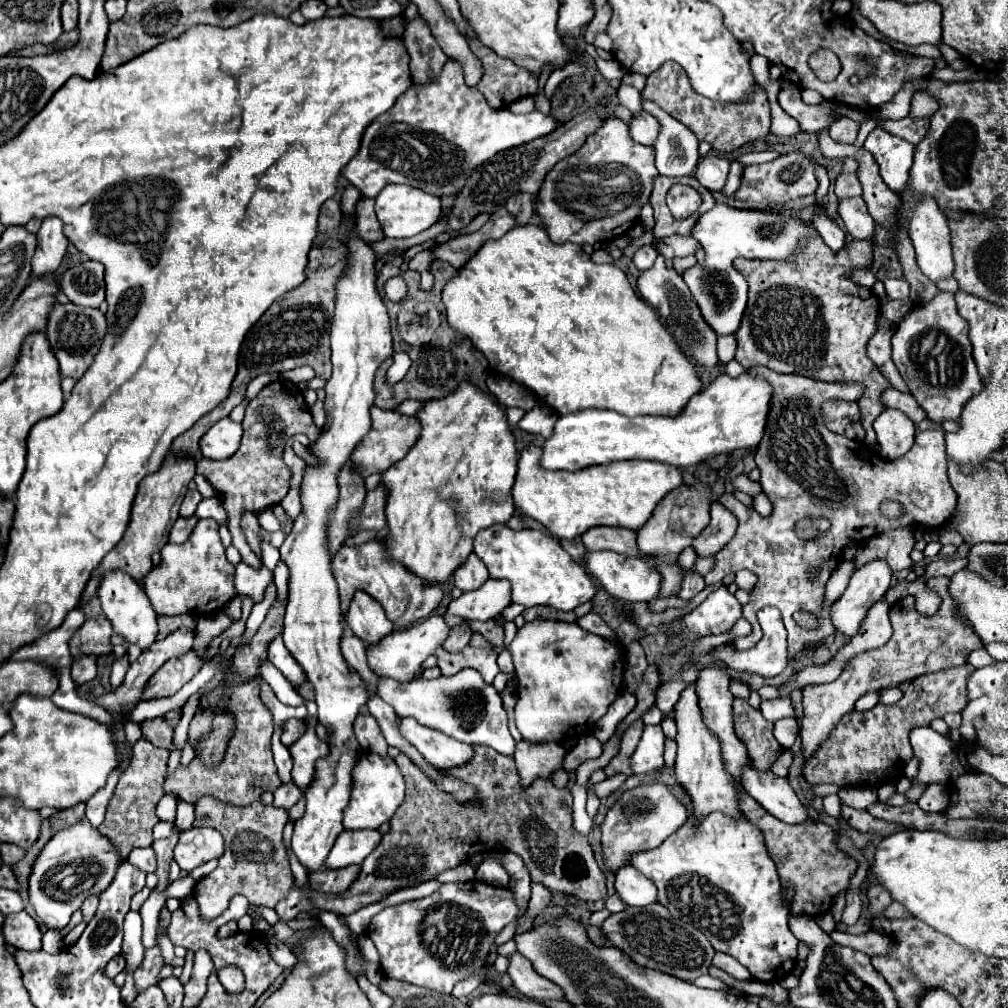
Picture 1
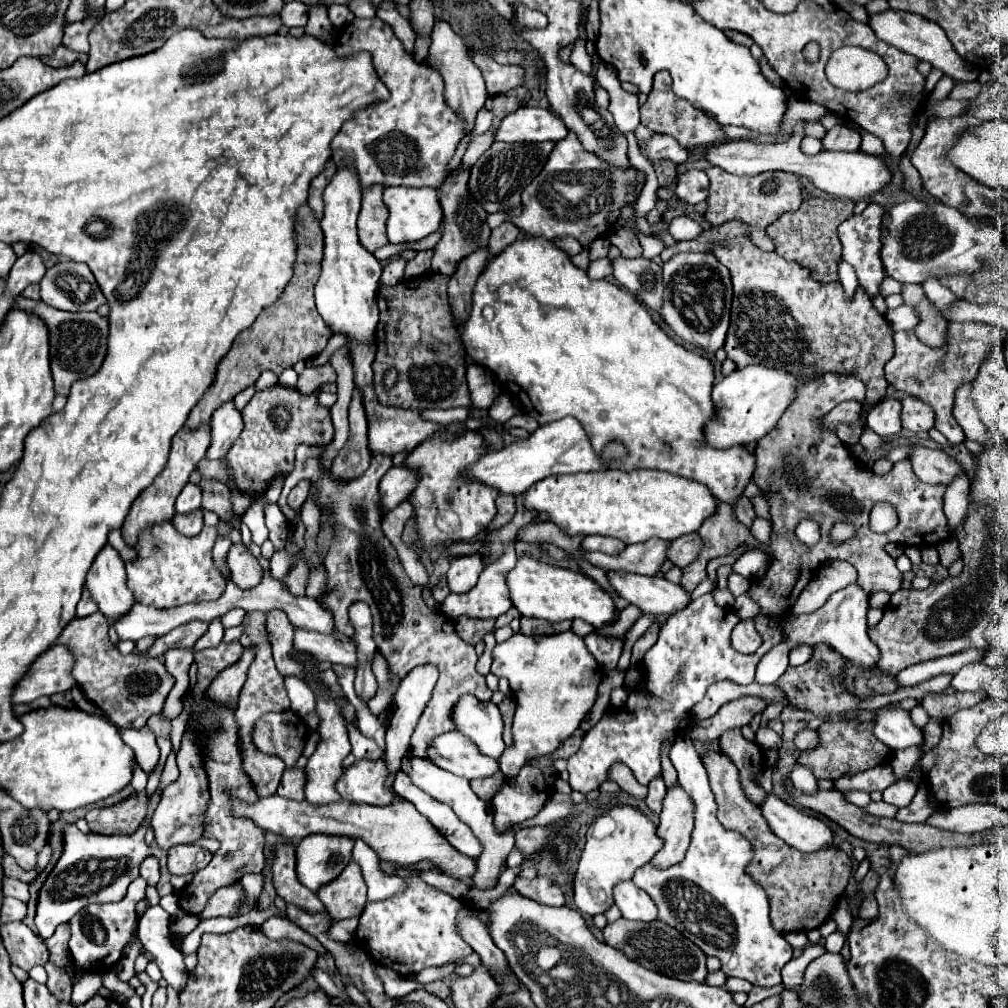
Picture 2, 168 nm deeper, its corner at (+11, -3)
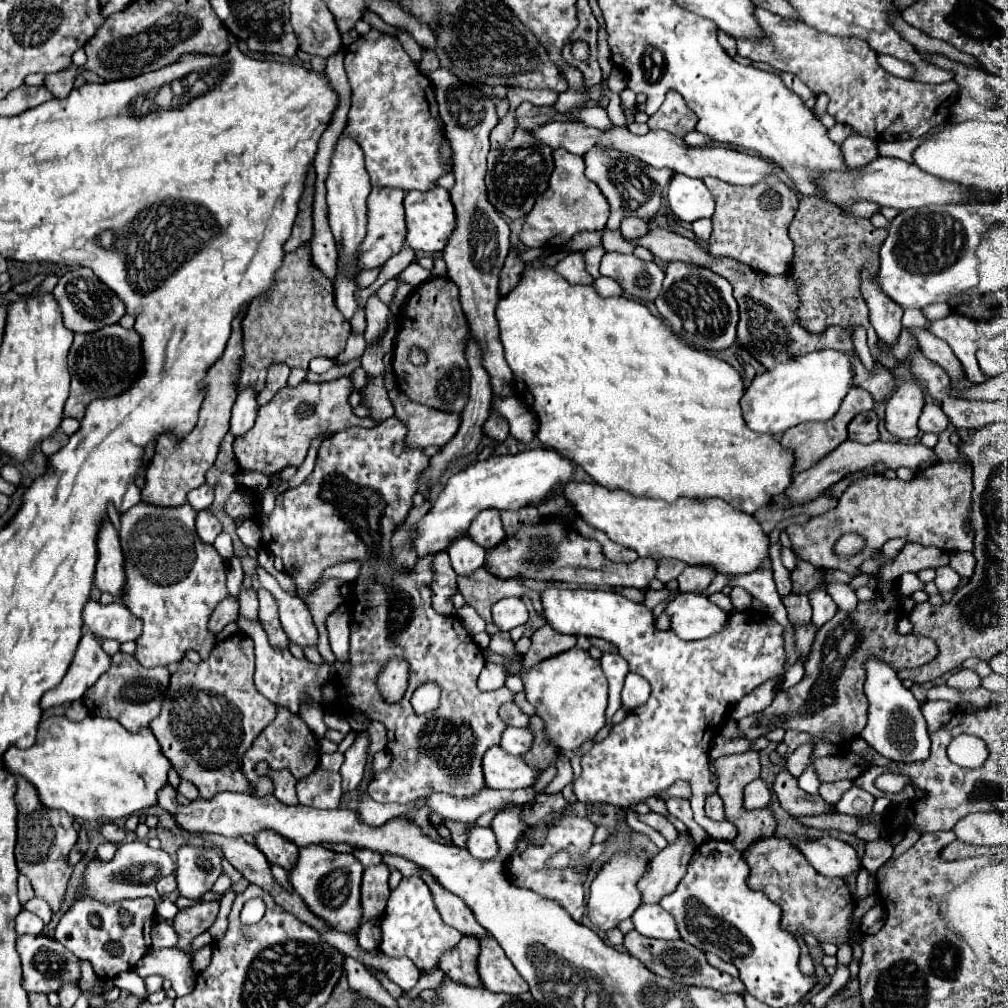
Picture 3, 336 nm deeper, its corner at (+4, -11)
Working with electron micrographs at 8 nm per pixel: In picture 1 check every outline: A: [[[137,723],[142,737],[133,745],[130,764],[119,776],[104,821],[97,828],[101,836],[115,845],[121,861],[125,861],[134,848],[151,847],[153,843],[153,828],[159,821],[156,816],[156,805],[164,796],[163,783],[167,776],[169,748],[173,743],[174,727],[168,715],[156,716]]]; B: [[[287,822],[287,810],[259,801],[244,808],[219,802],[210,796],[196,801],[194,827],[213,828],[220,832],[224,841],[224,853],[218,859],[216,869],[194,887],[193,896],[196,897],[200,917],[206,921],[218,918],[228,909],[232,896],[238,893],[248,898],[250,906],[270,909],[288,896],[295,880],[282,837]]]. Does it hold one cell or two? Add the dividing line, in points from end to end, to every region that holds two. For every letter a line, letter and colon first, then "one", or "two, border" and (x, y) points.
A: two, border (141, 738), (144, 737), (156, 746), (168, 749)
B: one

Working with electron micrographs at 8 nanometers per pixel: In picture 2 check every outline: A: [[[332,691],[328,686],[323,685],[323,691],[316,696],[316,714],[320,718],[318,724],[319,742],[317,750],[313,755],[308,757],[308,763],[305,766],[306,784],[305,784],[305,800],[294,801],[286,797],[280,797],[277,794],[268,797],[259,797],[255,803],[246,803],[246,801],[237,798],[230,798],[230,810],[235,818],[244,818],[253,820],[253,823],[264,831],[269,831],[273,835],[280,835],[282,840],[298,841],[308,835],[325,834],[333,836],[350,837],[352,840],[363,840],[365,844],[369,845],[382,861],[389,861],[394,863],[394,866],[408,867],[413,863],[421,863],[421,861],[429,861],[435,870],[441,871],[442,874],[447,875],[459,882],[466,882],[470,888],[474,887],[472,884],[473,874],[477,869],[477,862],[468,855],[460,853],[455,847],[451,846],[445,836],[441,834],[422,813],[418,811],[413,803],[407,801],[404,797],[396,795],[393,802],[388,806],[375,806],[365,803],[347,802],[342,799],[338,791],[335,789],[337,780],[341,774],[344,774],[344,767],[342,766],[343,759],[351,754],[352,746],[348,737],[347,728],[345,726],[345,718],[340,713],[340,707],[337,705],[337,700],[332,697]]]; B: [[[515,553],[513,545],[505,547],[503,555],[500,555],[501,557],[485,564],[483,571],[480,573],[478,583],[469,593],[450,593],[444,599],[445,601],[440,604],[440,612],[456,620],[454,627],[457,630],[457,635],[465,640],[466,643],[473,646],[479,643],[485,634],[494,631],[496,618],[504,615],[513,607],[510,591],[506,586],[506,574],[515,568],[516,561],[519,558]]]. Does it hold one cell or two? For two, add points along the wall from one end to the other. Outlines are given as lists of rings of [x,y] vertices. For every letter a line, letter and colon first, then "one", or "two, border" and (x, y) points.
A: two, border (341, 799), (328, 803), (305, 801)
B: two, border (455, 619), (461, 615), (468, 615), (478, 618), (491, 617), (494, 620)

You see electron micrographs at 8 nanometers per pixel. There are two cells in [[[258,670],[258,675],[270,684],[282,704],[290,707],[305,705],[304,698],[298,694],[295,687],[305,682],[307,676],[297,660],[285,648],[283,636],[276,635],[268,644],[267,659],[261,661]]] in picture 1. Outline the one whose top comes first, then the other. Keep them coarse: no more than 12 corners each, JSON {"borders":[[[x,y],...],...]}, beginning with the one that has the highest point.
{"borders":[[[283,636],[268,644],[267,659],[293,687],[307,680],[285,648]],[[268,659],[261,661],[258,675],[274,690],[282,704],[305,705],[304,698]]]}

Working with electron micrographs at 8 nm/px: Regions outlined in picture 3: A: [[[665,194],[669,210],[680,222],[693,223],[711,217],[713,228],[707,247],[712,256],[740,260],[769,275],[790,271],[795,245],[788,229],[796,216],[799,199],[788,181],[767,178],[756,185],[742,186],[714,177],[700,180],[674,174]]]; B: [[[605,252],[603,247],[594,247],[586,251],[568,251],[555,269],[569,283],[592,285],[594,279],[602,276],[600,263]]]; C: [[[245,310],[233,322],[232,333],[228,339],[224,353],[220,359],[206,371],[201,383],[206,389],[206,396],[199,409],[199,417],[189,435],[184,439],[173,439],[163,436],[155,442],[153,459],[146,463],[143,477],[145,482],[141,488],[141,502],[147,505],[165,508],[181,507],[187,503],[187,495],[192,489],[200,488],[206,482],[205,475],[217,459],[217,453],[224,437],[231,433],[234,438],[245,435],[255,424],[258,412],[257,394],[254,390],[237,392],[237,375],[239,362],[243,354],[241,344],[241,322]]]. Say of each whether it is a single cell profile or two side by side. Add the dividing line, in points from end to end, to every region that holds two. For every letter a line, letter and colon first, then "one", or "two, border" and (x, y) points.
A: two, border (703, 180), (704, 185), (714, 199), (714, 209), (711, 216)
B: two, border (585, 251), (583, 253), (585, 269), (594, 278)
C: two, border (239, 392), (230, 409), (229, 432)

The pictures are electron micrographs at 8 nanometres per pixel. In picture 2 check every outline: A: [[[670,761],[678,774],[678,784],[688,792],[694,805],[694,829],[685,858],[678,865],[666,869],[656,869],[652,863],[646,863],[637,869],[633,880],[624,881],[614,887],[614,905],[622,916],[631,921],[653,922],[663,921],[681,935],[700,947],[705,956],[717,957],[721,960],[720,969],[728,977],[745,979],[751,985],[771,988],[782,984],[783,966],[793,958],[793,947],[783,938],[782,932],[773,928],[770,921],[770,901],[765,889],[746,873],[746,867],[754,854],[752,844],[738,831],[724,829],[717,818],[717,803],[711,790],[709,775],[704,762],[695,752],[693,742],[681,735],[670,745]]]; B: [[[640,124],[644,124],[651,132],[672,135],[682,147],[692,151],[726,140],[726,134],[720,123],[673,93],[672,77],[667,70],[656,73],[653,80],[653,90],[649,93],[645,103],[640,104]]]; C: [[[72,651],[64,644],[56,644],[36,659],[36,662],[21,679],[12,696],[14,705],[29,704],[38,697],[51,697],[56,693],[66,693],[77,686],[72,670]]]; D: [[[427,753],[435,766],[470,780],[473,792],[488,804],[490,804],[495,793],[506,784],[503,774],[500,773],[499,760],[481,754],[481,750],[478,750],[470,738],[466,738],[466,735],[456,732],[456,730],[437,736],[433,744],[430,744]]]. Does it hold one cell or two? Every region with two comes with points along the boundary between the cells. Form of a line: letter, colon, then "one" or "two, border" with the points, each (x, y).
A: two, border (631, 880), (644, 890), (655, 903), (658, 919)
B: one
C: one
D: two, border (499, 772), (497, 771), (491, 776), (470, 780)

